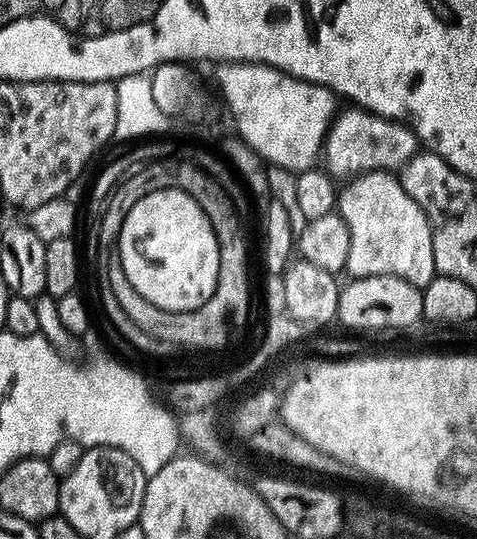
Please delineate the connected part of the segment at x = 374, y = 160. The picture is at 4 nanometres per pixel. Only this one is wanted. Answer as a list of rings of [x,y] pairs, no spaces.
[[[345,107],[338,112],[325,136],[323,169],[334,179],[352,179],[371,171],[399,171],[419,151],[417,136],[399,121],[383,119],[365,109]]]

